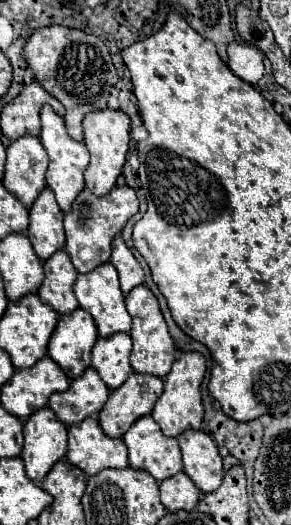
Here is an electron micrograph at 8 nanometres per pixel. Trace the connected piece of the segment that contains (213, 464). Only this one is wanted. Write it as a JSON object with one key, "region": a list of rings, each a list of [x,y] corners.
{"region":[[[187,430],[177,436],[183,452],[183,470],[201,492],[213,492],[221,486],[223,464],[221,454],[205,430]]]}

